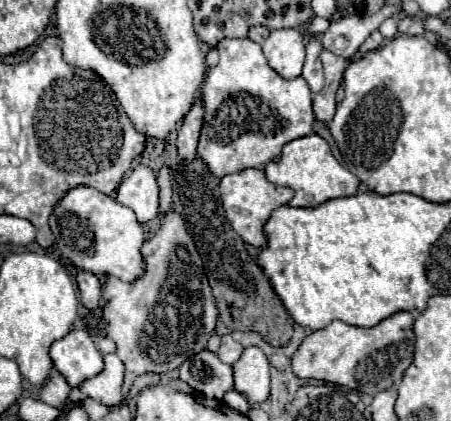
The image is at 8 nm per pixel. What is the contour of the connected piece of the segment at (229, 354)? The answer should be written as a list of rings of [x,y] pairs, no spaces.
[[[222,335],[222,345],[220,345],[220,351],[218,351],[218,357],[224,363],[234,365],[240,359],[242,351],[244,351],[244,347],[232,335]]]

